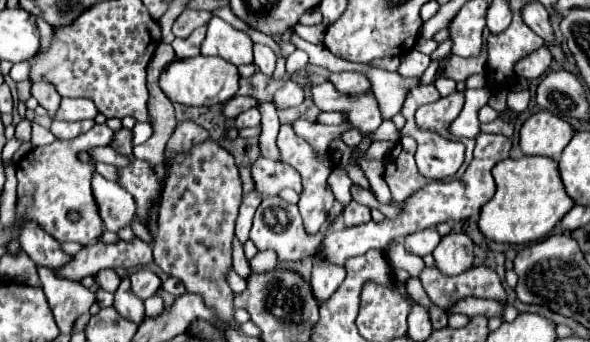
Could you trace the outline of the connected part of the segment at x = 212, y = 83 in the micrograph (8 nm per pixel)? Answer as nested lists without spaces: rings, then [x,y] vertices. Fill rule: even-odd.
[[[194,57],[194,59],[176,59],[170,63],[162,77],[160,77],[160,87],[168,95],[172,103],[180,105],[194,105],[194,107],[210,107],[210,105],[220,105],[234,97],[238,93],[238,69],[232,67],[228,61],[222,57]]]

